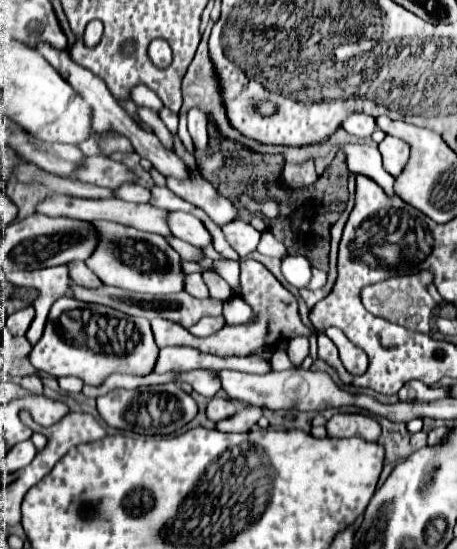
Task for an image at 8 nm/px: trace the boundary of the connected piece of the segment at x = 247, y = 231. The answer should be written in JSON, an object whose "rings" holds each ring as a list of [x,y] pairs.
{"rings":[[[235,220],[235,222],[225,224],[221,228],[223,228],[225,236],[227,236],[227,242],[237,250],[237,254],[241,258],[247,258],[251,252],[257,250],[261,232],[253,228],[249,222]]]}

